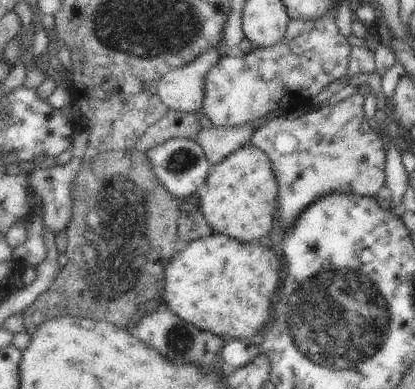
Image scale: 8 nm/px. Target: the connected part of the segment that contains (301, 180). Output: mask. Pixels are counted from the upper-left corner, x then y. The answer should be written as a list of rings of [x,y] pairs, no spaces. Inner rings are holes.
[[[355,93],[339,104],[324,107],[293,120],[288,115],[274,116],[256,130],[252,144],[270,154],[280,182],[279,214],[287,226],[295,226],[299,216],[322,196],[334,193],[353,193],[364,197],[377,194],[385,184],[385,150],[381,138],[367,124],[363,114],[363,95]]]

